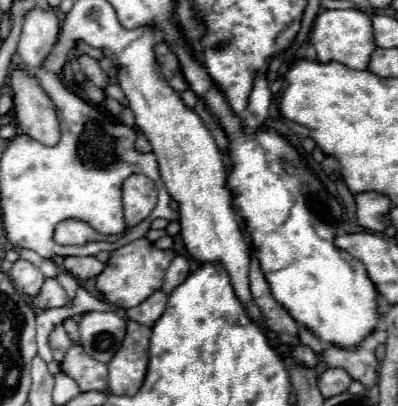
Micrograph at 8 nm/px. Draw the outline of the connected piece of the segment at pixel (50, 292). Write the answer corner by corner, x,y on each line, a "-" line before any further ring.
47,278
39,290
39,294
31,296
31,304
39,310
53,308
53,306
67,306
67,294
55,278

